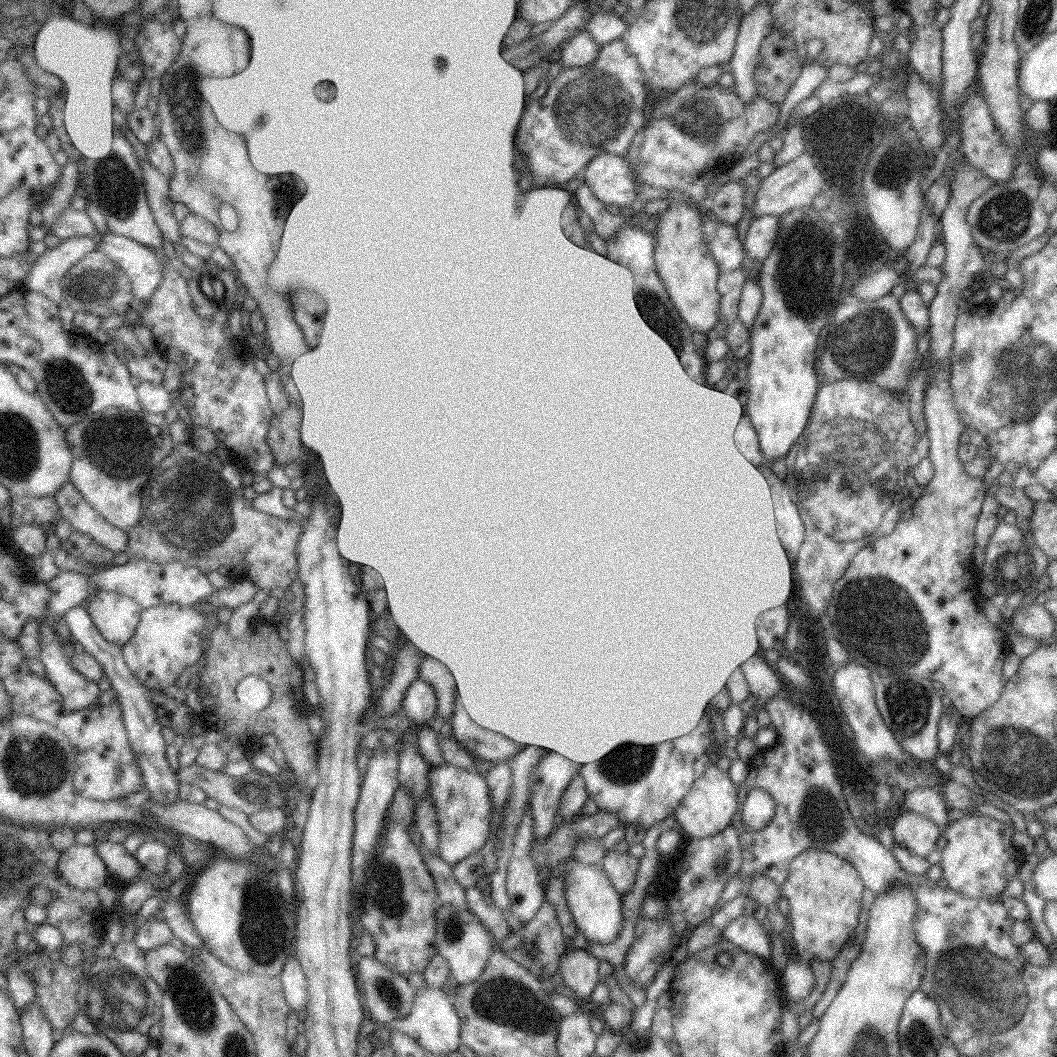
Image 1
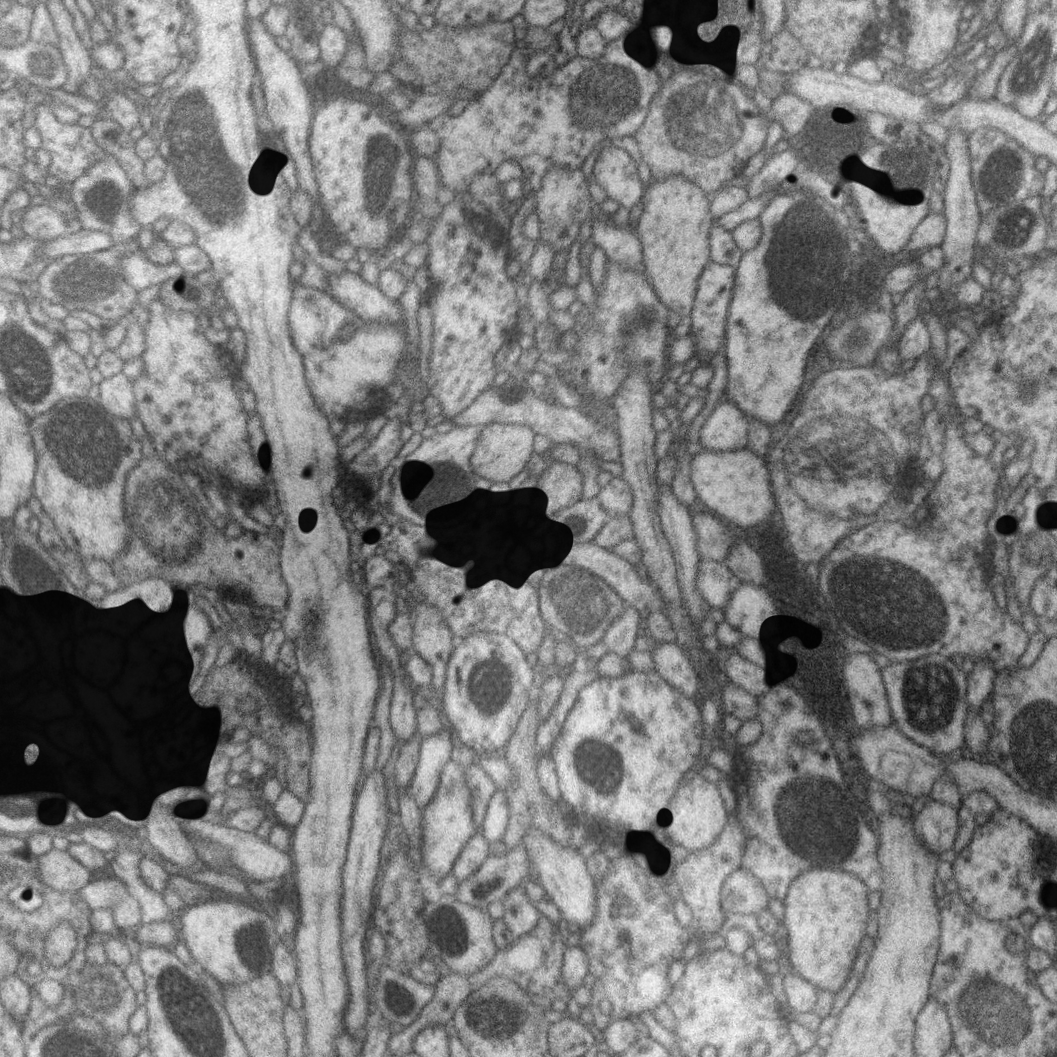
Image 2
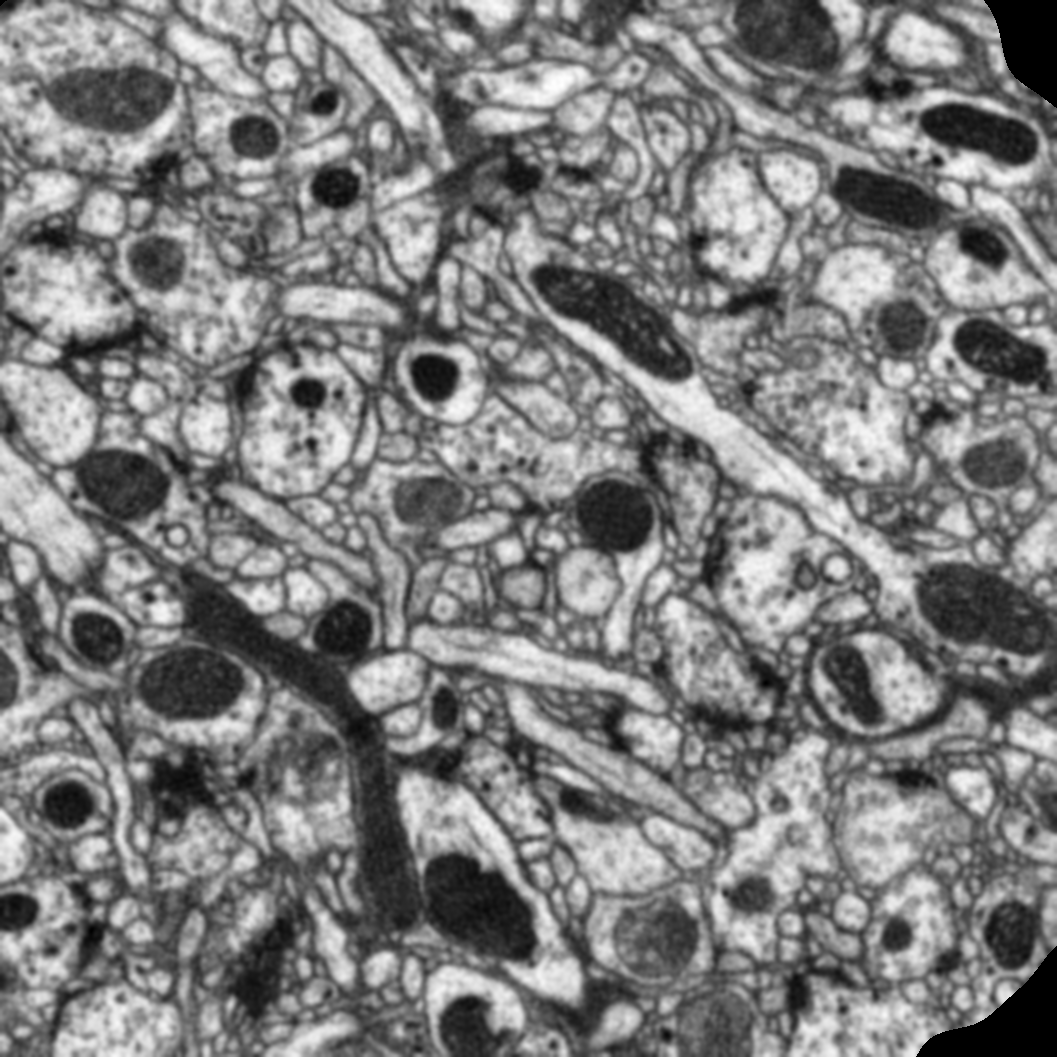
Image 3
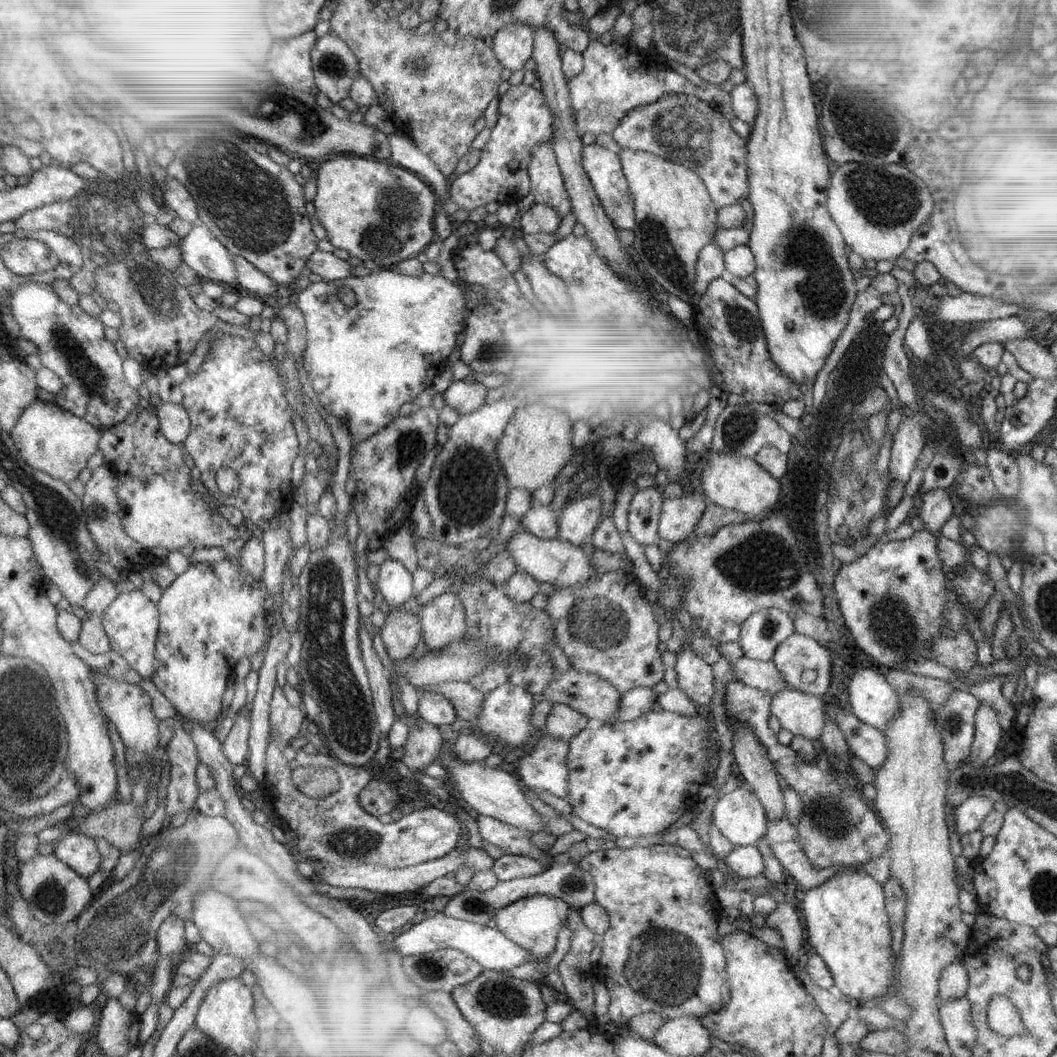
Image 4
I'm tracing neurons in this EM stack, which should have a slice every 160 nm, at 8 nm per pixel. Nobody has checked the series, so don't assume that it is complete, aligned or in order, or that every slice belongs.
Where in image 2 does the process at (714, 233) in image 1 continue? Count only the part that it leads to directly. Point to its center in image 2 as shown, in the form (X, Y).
(723, 251)

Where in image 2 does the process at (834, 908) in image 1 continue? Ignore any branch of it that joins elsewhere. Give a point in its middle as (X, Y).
(825, 911)

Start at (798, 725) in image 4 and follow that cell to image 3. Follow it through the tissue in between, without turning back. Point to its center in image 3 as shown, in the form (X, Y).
(226, 551)

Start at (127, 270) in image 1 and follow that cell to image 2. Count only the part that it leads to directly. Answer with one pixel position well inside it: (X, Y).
(139, 273)

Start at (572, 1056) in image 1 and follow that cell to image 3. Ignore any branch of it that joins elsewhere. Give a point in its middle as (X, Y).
(194, 175)

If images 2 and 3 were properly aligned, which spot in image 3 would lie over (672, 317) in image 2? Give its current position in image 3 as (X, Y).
(534, 772)

